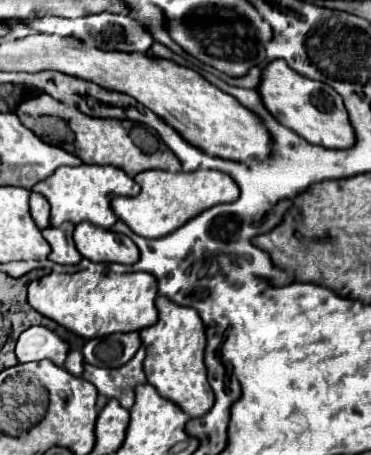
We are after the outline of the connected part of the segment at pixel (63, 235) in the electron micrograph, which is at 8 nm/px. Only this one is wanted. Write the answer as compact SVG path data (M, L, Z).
M62 224L58 228L48 226L42 230L42 236L52 246L52 252L48 256L52 262L56 262L56 264L78 264L82 260L80 252L74 246L72 232L74 232L74 224Z

